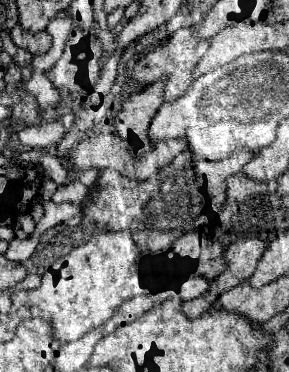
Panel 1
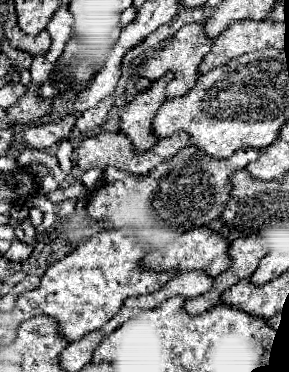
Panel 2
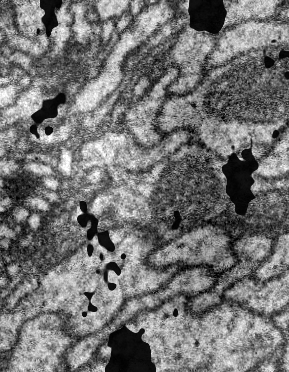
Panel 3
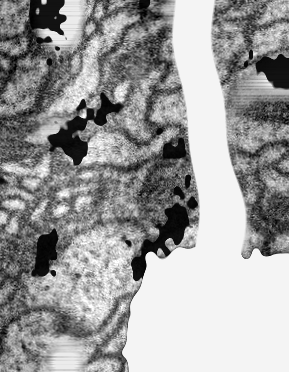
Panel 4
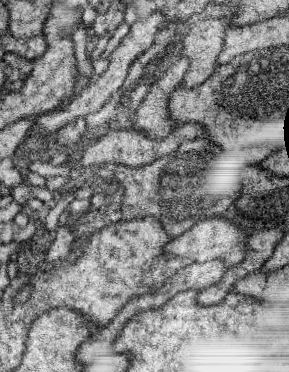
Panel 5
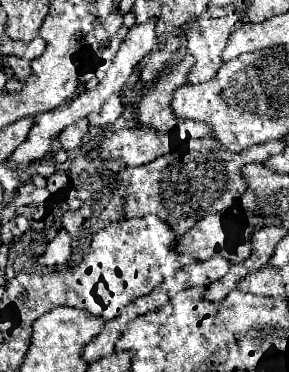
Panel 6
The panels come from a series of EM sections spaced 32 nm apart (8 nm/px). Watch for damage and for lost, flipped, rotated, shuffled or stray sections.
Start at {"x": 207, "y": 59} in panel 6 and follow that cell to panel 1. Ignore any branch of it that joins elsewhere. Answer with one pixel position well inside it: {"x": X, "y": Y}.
{"x": 177, "y": 60}

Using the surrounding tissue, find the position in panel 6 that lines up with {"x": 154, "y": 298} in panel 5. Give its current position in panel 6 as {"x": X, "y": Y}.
{"x": 154, "y": 298}

